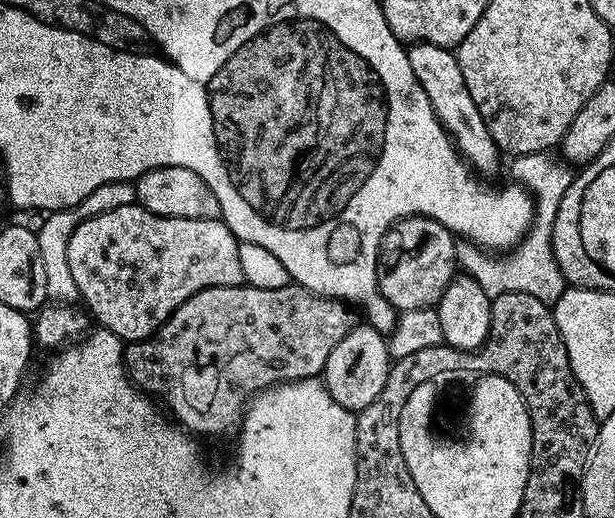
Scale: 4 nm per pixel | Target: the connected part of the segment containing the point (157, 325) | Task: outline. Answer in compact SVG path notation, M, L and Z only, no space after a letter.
M135 203L116 207L109 213L96 214L84 222L78 223L77 229L69 237L69 246L66 247L66 259L70 263L70 275L74 275L74 282L77 283L77 289L80 292L79 300L82 305L84 303L83 308L90 314L91 320L99 328L109 329L111 333L118 335L121 341L127 343L130 341L144 341L152 336L157 329L160 329L166 323L166 319L170 319L174 315L174 311L178 311L178 307L182 307L182 303L186 303L186 299L198 295L198 291L210 287L230 287L231 285L245 284L242 275L242 262L238 259L239 246L240 242L236 240L235 235L230 231L230 227L225 225L223 220L182 219L181 217L154 215L149 209L145 209L143 205Z

